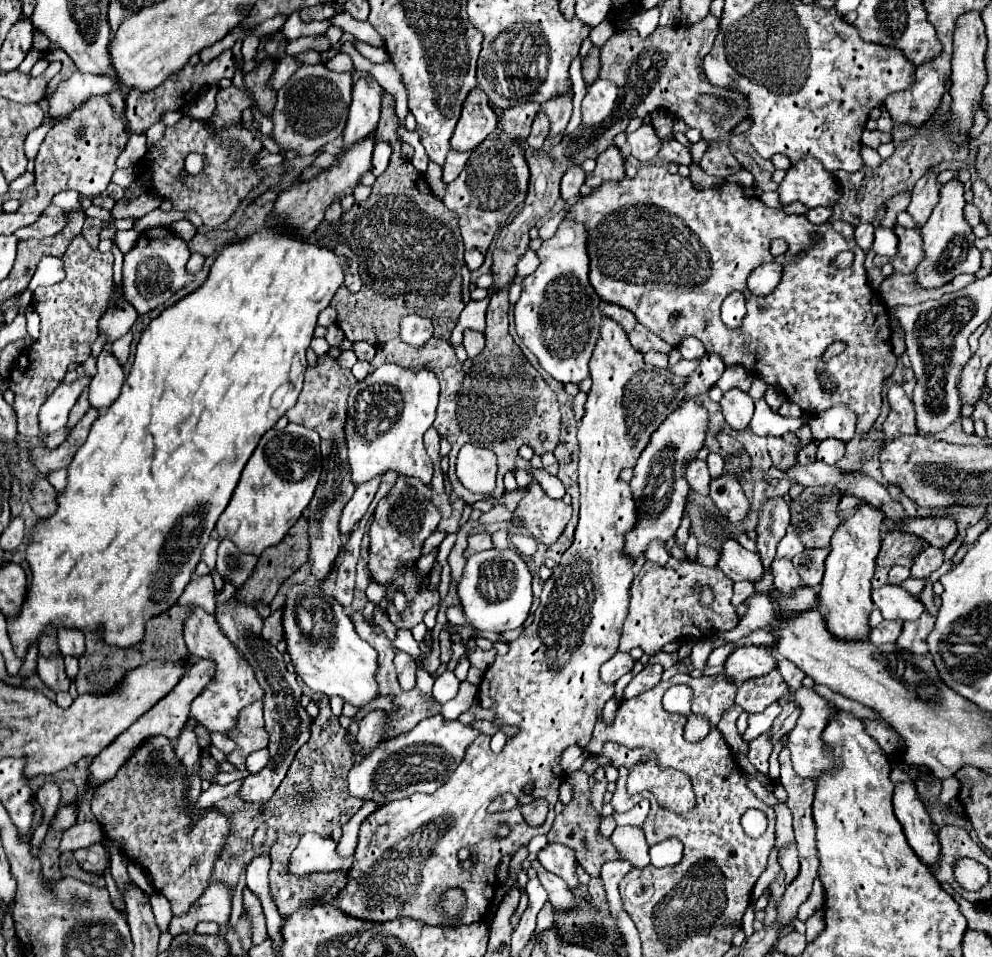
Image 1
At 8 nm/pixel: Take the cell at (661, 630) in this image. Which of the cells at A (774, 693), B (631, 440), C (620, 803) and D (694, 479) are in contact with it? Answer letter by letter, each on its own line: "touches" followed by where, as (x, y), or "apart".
A: apart
B: touches (627, 613)
C: apart
D: apart

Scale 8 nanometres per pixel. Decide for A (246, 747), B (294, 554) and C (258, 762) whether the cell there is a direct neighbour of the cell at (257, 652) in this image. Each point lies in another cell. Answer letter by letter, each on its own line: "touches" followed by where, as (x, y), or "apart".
A: touches (264, 724)
B: touches (244, 601)
C: touches (266, 763)

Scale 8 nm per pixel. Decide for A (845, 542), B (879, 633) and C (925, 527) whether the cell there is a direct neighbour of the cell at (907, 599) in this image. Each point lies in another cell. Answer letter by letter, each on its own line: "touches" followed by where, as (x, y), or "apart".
A: touches (872, 599)
B: touches (894, 620)
C: apart

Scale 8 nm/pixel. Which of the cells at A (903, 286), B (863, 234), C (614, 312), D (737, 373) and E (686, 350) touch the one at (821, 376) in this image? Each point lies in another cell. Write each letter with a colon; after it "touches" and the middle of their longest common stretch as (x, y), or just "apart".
A: touches (881, 300)
B: touches (856, 242)
C: touches (625, 309)
D: touches (743, 366)
E: touches (696, 338)

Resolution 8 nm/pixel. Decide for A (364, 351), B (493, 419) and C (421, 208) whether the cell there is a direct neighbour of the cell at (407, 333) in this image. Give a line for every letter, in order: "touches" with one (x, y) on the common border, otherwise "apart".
A: apart
B: touches (414, 345)
C: touches (420, 314)

